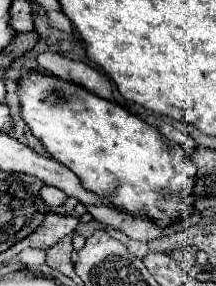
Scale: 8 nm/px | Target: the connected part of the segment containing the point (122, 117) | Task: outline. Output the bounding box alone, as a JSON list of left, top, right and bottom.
[19,72,197,226]

